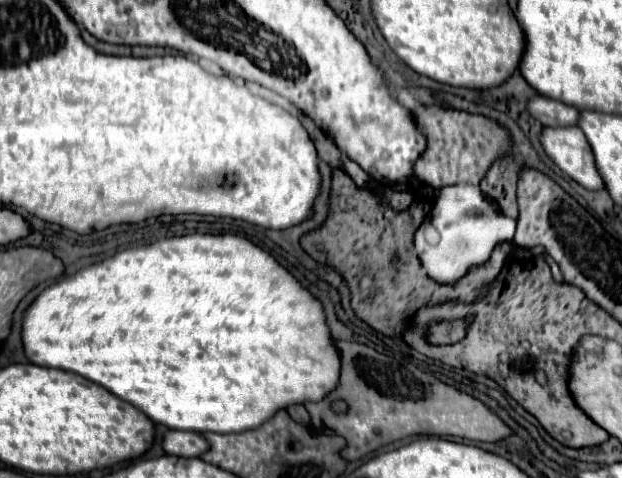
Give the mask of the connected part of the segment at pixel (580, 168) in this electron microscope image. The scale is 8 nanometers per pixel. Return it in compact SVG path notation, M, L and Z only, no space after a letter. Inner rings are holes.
M577 126L543 128L539 142L553 164L557 164L569 178L587 190L603 188L601 176L597 176L597 170L593 168L593 152L589 152L589 142L581 136Z

